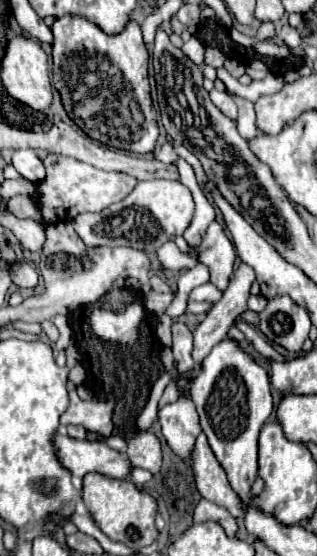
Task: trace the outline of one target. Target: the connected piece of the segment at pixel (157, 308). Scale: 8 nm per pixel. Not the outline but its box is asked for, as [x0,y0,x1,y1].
[142,291,176,315]

